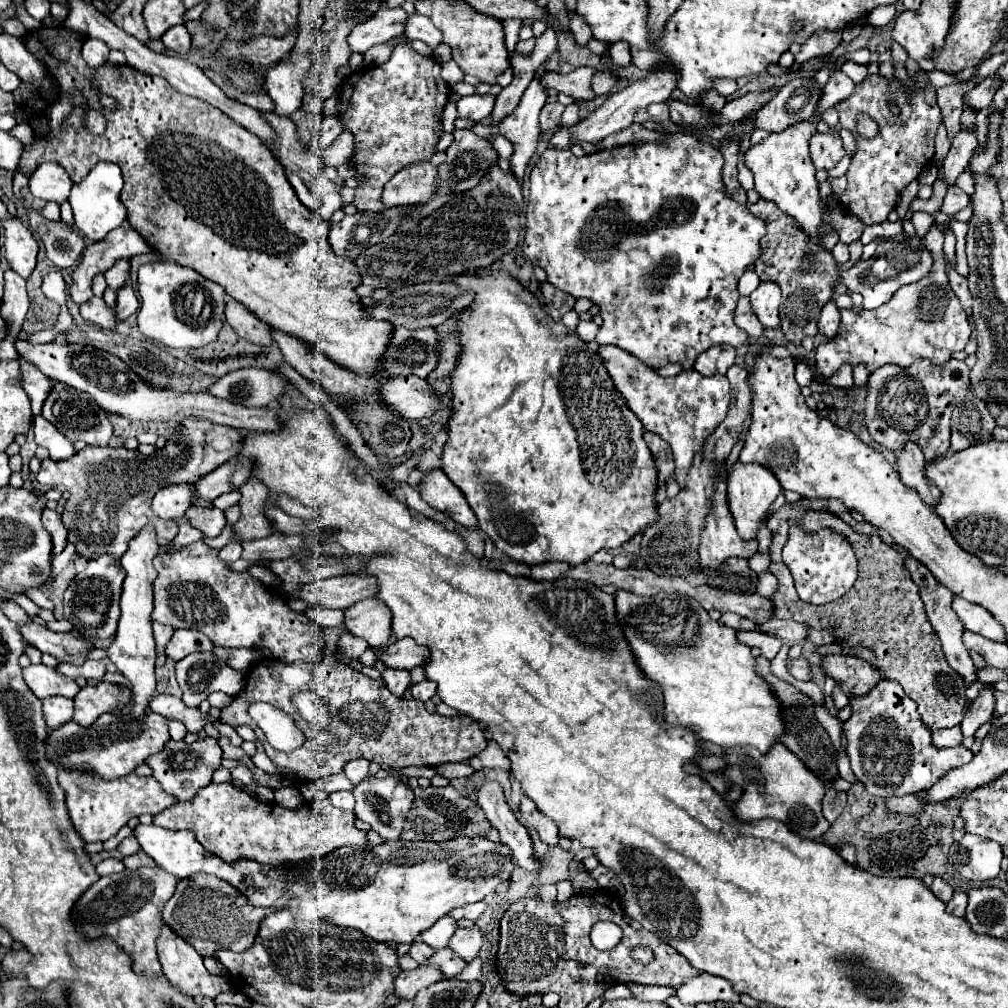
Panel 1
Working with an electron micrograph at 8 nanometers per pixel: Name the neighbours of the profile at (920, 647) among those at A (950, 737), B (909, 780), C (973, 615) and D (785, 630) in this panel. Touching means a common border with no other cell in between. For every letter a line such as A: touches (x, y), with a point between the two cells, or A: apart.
A: touches (945, 727)
B: touches (912, 699)
C: apart
D: touches (794, 620)

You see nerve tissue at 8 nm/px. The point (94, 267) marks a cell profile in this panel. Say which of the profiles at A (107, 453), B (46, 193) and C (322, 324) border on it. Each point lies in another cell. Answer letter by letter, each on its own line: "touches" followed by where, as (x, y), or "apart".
A: apart
B: apart
C: touches (142, 236)

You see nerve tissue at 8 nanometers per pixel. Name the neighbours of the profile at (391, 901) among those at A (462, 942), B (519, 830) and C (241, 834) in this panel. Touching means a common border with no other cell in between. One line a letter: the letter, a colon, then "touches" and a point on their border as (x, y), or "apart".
A: apart
B: touches (507, 846)
C: touches (251, 857)

